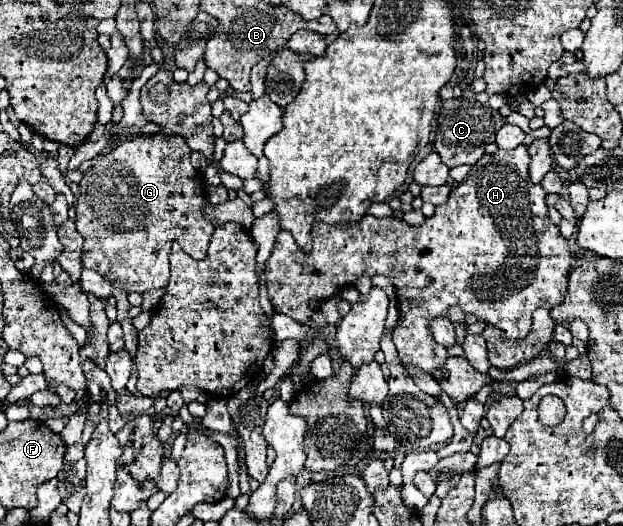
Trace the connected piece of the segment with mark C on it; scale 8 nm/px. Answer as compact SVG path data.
M467 97L447 99L443 101L439 111L439 123L435 131L435 151L441 155L447 167L455 167L463 163L473 165L481 159L481 155L485 153L485 145L495 139L495 133L503 123L505 119L499 111L477 103L475 99L467 99Z

